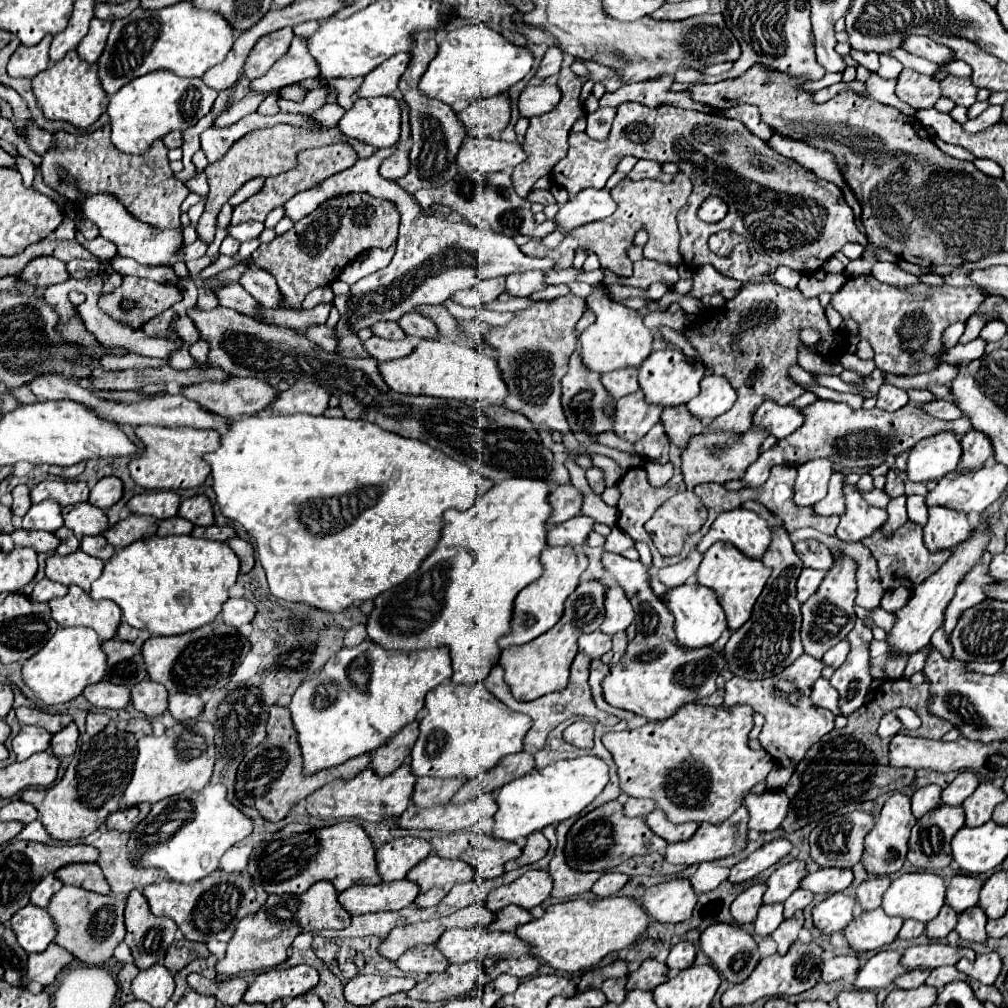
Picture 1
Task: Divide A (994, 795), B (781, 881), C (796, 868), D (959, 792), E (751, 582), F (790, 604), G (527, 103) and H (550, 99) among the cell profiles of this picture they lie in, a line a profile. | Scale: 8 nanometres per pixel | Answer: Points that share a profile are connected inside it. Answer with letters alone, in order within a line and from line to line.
A
B C
D
E
F
G H

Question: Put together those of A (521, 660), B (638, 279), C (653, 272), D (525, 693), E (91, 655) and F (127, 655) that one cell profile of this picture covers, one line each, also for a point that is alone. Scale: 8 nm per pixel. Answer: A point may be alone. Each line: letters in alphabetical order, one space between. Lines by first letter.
A D
B C
E
F

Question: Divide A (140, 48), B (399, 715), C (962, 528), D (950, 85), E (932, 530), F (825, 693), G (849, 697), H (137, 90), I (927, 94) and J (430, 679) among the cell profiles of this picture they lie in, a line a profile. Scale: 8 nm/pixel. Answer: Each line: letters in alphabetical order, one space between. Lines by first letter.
A
B J
C E
D
F
G
H
I

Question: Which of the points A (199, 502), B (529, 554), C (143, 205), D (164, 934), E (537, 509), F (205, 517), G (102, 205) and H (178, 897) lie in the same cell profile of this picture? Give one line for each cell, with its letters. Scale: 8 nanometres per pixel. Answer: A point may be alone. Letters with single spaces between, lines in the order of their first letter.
A F
B E
C
D
G
H

